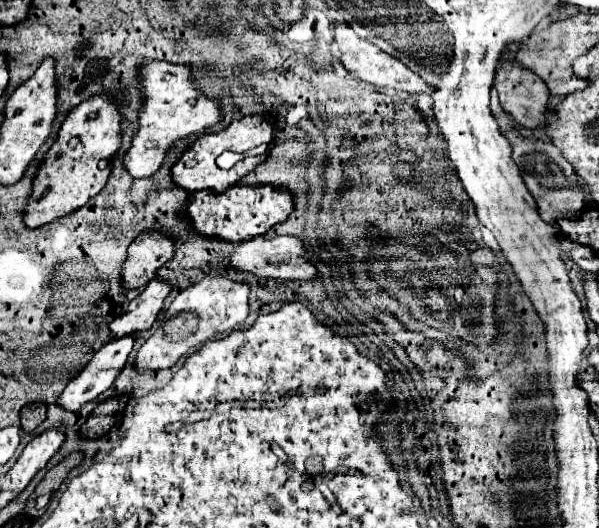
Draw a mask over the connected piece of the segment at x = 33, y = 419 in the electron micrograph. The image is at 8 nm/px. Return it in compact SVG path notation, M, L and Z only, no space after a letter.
M30 403L30 405L24 405L22 411L20 411L20 425L26 433L34 431L44 419L46 419L46 411L48 411L48 405L46 403Z

